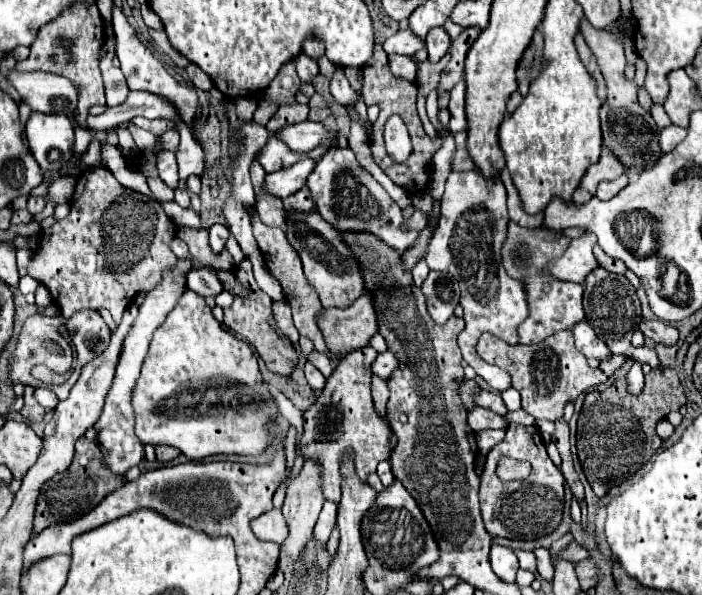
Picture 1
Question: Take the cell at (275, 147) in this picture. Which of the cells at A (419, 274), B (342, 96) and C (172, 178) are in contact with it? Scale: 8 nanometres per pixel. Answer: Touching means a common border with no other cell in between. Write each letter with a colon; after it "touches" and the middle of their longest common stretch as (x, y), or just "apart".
A: apart
B: apart
C: apart

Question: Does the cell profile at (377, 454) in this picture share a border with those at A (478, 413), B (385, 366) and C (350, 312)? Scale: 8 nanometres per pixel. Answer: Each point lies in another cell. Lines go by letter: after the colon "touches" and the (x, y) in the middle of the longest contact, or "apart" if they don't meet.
A: apart
B: touches (371, 364)
C: touches (354, 350)

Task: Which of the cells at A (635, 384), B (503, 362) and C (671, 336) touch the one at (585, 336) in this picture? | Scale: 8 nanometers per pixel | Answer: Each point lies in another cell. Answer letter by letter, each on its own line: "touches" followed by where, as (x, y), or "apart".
A: apart
B: touches (576, 346)
C: apart

